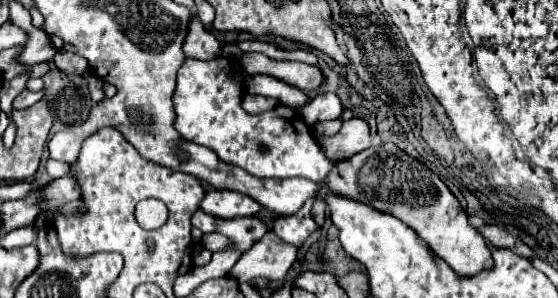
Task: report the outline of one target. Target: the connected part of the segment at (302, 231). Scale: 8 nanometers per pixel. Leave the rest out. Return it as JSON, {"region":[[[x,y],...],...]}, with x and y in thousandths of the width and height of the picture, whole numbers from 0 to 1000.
{"region":[[[559,674],[545,681],[545,695],[530,708],[527,728],[498,728],[487,755],[487,775],[495,775],[495,789],[505,809],[538,829],[552,802],[552,789],[570,768],[570,755],[559,742],[556,695],[559,695]]]}

